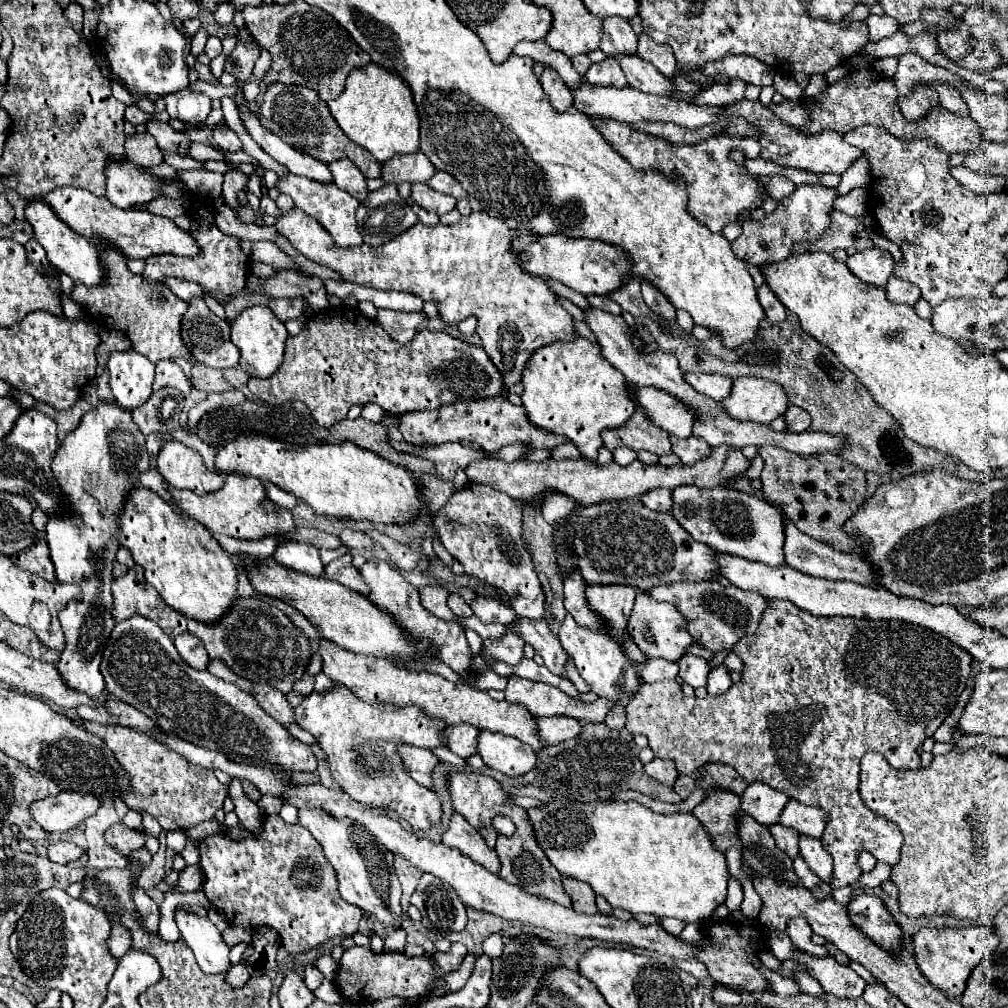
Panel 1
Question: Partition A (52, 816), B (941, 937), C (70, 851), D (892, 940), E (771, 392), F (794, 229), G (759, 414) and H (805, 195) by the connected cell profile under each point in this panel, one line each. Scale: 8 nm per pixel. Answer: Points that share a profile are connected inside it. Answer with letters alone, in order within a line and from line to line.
A
B
C
D
E G
F H

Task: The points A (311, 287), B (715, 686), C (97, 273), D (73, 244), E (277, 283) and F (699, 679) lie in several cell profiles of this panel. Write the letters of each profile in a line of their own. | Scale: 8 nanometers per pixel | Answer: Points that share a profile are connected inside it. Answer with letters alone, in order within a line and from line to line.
A E
B
C D
F

